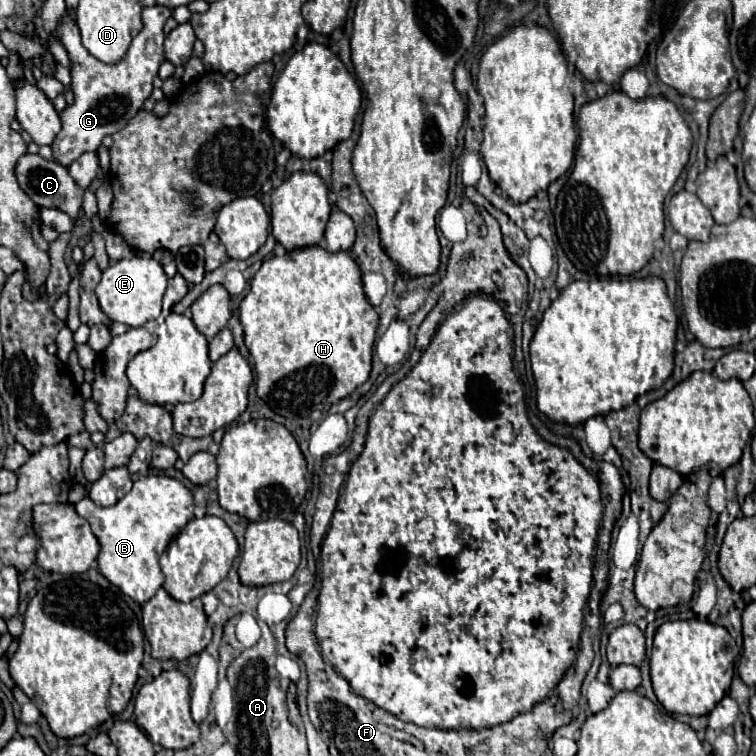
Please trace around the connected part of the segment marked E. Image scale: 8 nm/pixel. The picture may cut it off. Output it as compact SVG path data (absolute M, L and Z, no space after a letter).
M134 256L130 260L112 262L102 272L102 280L96 286L98 306L112 322L122 322L126 326L144 326L146 322L160 316L166 282L166 272L152 256Z

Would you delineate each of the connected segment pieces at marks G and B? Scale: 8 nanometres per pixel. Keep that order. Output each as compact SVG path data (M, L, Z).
M150 6L142 10L144 28L132 40L124 58L116 64L104 64L96 60L80 42L80 30L76 20L66 12L54 30L54 38L66 48L72 62L72 90L74 102L60 112L62 130L58 132L52 152L56 162L70 166L84 152L96 152L102 144L102 138L124 128L136 114L142 110L142 104L150 98L154 86L152 80L158 76L158 68L164 60L164 22L172 16L172 10L166 6Z
M144 476L134 482L132 490L114 506L96 506L90 498L74 504L76 512L88 520L102 550L98 556L98 570L114 586L138 604L148 602L164 582L158 566L160 554L168 548L170 540L194 518L192 492L176 478Z

